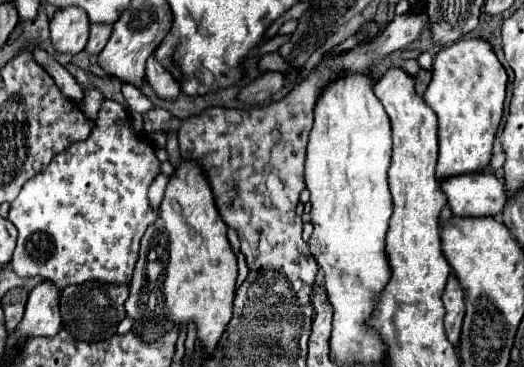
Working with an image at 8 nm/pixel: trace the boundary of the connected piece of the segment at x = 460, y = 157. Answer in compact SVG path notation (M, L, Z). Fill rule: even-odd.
M463 39L435 55L431 73L433 77L423 99L437 115L437 181L461 173L483 171L491 161L495 131L503 115L507 87L505 67L485 39Z

